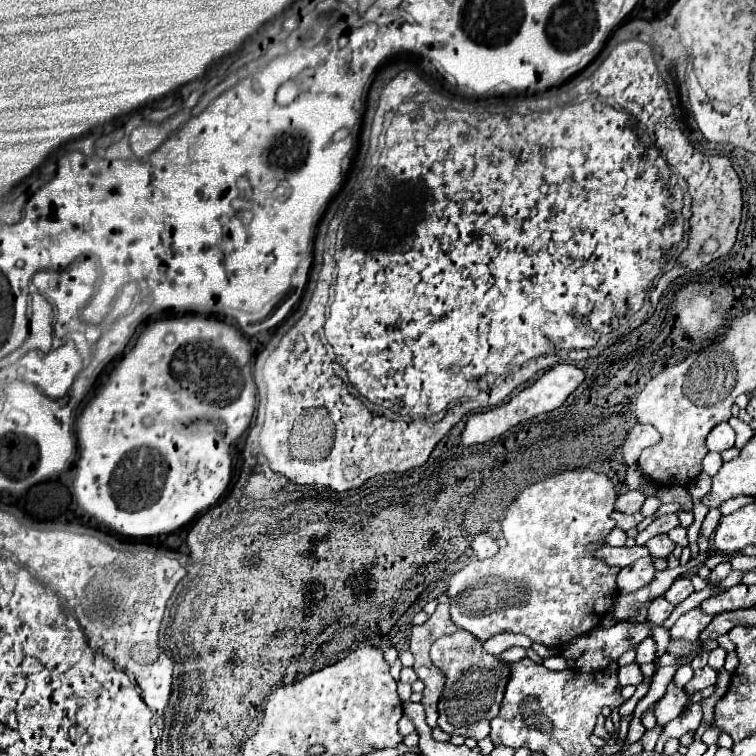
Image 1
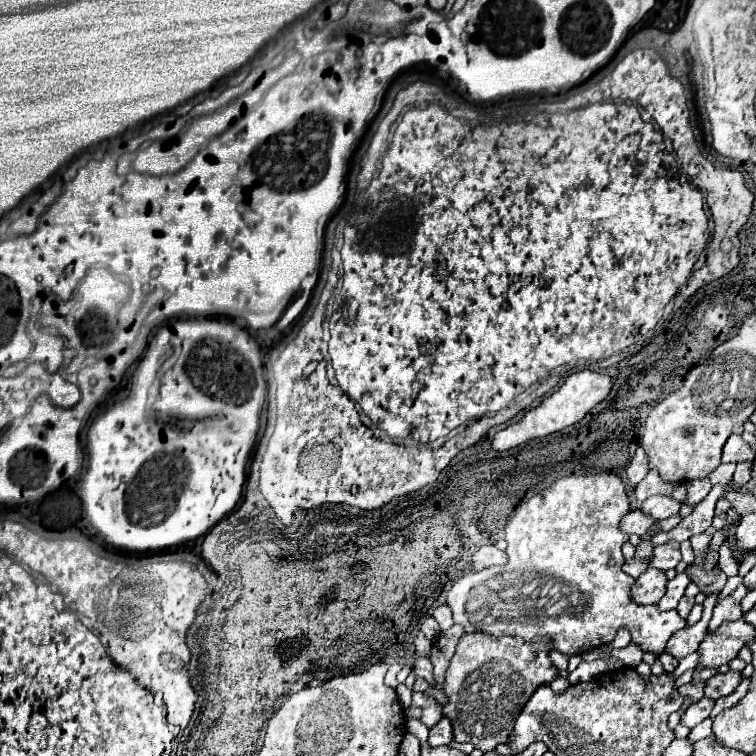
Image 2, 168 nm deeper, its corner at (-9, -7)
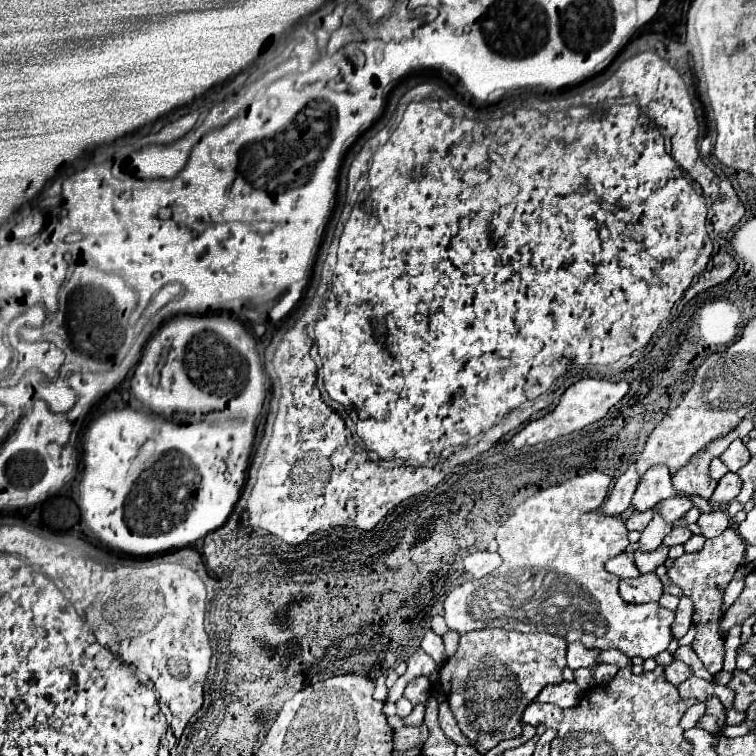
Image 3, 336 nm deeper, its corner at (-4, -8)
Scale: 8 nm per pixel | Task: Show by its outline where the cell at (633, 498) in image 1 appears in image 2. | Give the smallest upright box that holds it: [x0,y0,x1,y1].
[642,495,682,521]

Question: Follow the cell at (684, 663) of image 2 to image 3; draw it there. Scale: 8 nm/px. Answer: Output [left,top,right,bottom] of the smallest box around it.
[667,528,745,676]

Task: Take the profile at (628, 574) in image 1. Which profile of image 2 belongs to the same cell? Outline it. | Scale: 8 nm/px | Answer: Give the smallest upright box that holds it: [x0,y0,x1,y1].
[632,567,666,605]

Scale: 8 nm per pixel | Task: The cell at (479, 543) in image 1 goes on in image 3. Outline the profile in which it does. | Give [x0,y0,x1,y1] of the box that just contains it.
[463,550,501,580]

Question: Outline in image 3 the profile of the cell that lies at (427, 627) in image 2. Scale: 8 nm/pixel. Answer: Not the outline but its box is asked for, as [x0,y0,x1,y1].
[421,630,447,668]

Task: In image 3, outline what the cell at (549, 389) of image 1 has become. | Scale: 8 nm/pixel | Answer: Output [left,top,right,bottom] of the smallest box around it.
[511,378,629,448]

